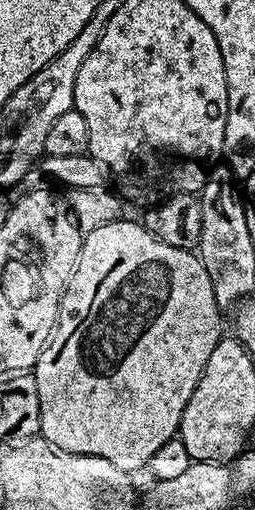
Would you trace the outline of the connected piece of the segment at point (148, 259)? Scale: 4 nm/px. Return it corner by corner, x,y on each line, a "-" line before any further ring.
123,218
100,226
99,229
85,233
82,237
82,249
76,270
72,274
66,293
62,295
62,304
58,308
58,323
54,325
54,333
44,346
40,358
34,364
32,375
36,382
36,394
40,394
40,435
54,448
68,450
72,454
88,454
96,458
108,458
108,462
120,466
120,470
131,474
145,469
148,458
164,446
164,442
178,436
178,427
184,414
184,406
188,406
188,398
196,390
208,362
212,358
212,350
216,350
220,339
218,333
218,315
220,309
208,270
204,270
202,261
189,248
168,246
168,242
160,242
137,219

